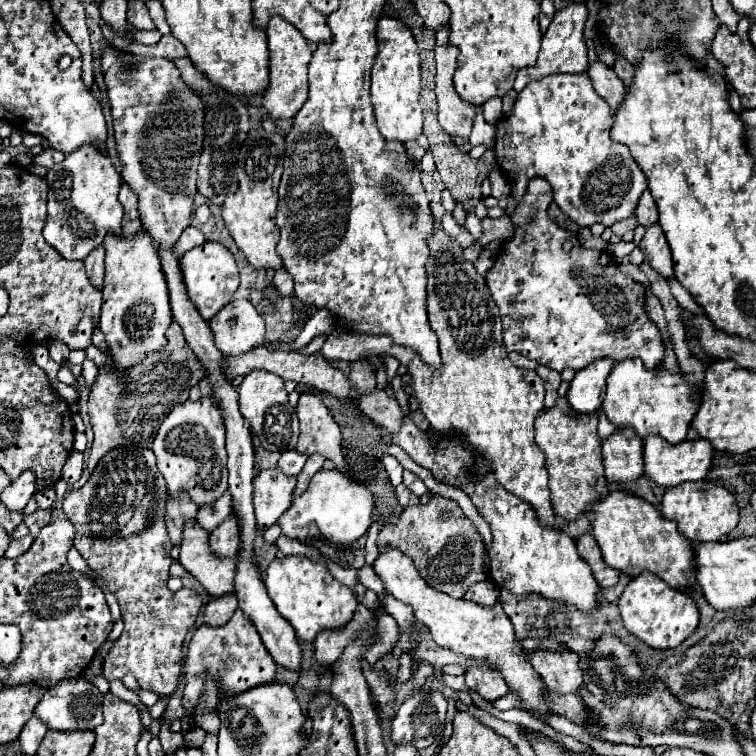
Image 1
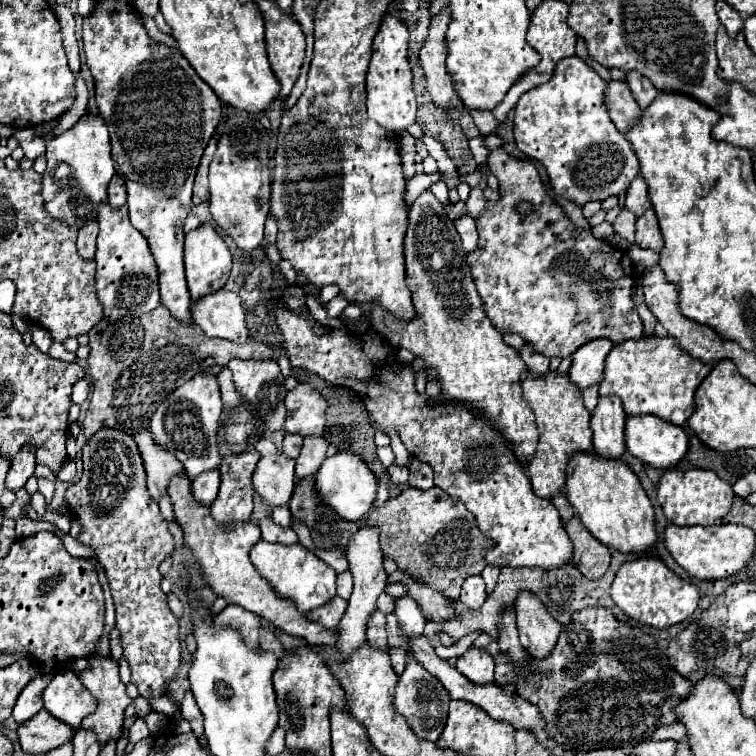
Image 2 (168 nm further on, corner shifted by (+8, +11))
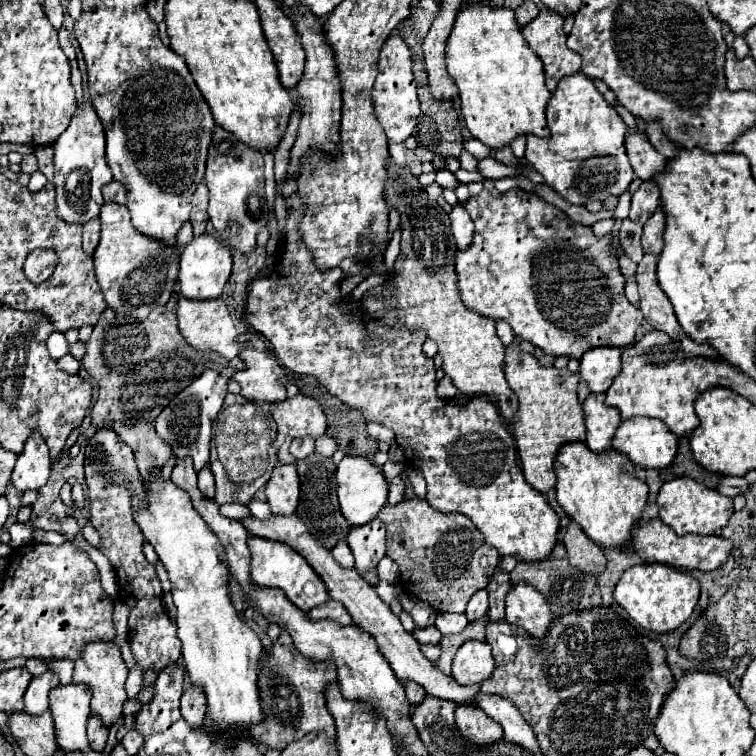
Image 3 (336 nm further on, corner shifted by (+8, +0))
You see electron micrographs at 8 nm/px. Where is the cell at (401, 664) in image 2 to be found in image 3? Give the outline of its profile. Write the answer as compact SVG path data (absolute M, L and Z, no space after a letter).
M406 681L404 689L406 689L406 695L408 695L408 701L410 701L412 705L420 703L420 701L422 701L422 697L426 695L426 693L424 693L424 689L422 689L420 685L416 685L414 681Z

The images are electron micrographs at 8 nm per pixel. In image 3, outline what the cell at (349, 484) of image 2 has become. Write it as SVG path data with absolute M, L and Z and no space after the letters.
M346 455L336 469L336 493L344 519L350 523L350 527L358 527L372 521L376 513L384 507L388 499L388 483L370 459Z

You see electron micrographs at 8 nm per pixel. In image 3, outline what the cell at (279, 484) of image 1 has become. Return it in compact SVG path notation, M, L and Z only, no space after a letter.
M278 465L266 483L266 497L274 515L292 515L300 499L300 481L296 465Z

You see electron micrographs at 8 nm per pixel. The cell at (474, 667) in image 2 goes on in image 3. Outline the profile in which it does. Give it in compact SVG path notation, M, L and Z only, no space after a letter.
M466 641L454 657L452 677L460 685L480 685L494 671L494 659L488 643Z

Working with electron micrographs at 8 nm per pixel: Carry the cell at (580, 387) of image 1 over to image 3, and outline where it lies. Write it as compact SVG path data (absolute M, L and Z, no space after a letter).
M596 347L586 351L580 359L578 373L590 391L604 393L612 385L612 379L620 373L620 349Z

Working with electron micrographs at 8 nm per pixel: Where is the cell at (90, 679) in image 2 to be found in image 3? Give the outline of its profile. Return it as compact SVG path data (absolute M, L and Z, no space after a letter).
M88 643L82 651L82 657L76 661L74 667L74 683L84 683L92 689L92 713L102 721L104 727L110 727L120 715L122 715L122 705L126 703L126 683L128 677L128 667L124 665L120 657L120 649L114 643Z

